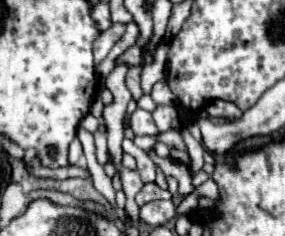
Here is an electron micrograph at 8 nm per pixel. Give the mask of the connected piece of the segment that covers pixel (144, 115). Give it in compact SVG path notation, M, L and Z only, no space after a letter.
M136 109L130 117L130 125L134 135L158 135L158 129L154 125L152 113L144 111L144 109Z

